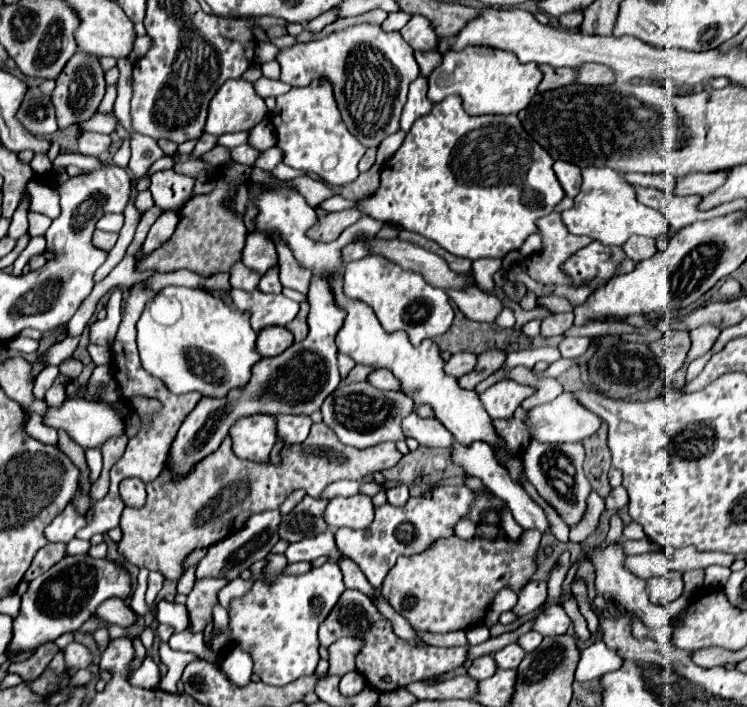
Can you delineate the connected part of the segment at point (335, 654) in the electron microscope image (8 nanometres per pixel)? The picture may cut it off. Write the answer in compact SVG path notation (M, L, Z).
M340 638L328 648L328 672L326 676L344 676L356 670L356 652L364 646L364 638Z

